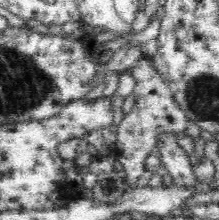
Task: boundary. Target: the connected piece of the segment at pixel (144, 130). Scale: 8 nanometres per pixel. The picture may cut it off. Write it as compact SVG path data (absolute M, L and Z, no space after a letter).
M143 56L141 60L133 64L129 71L136 80L134 92L136 101L132 111L125 115L118 127L115 127L117 130L116 160L118 168L126 177L126 188L133 188L133 186L137 186L138 178L145 171L145 158L155 150L159 136L161 134L180 135L189 126L190 121L185 117L181 108L176 106L168 84L158 75L151 59Z

